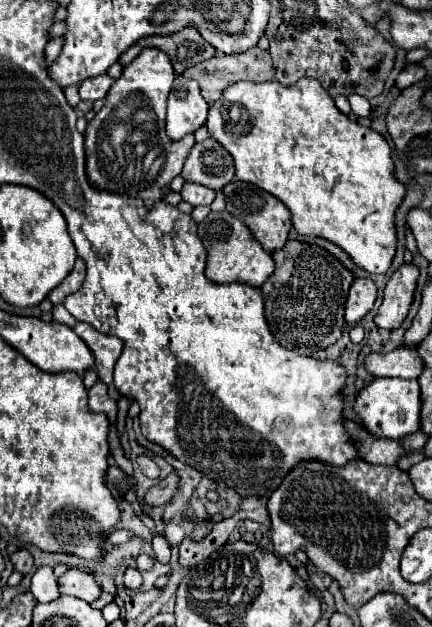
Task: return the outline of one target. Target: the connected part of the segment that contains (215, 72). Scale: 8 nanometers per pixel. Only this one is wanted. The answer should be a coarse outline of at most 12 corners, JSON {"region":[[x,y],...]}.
{"region":[[255,47],[215,55],[183,73],[207,103],[237,81],[271,81],[273,63]]}

